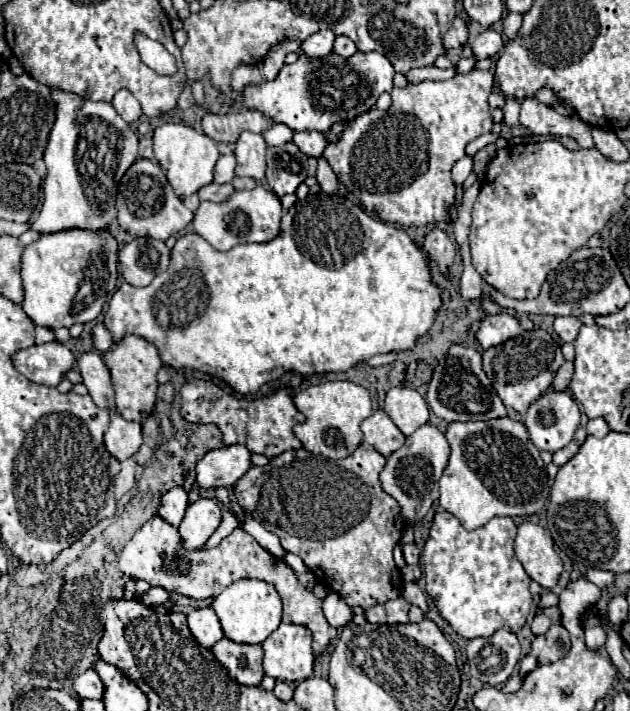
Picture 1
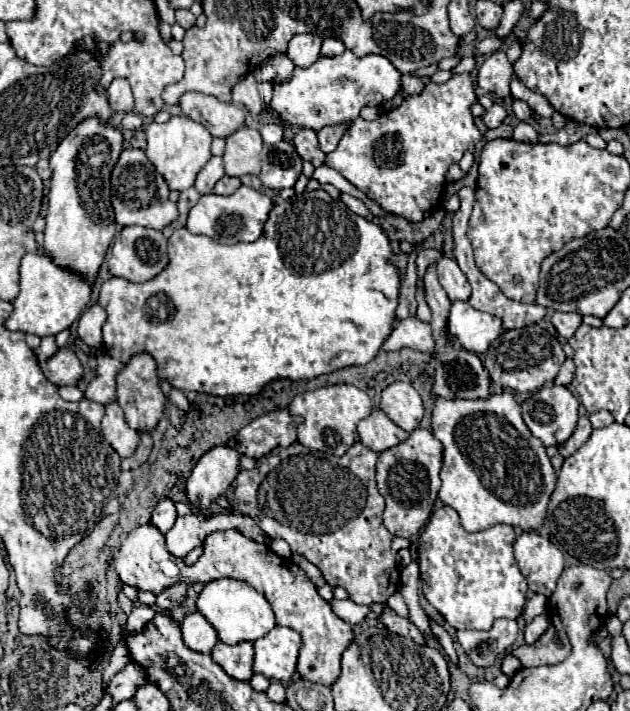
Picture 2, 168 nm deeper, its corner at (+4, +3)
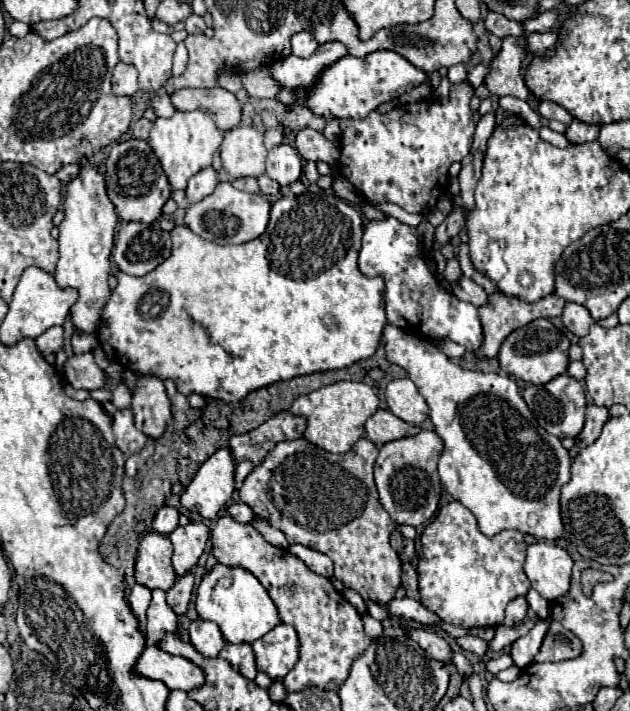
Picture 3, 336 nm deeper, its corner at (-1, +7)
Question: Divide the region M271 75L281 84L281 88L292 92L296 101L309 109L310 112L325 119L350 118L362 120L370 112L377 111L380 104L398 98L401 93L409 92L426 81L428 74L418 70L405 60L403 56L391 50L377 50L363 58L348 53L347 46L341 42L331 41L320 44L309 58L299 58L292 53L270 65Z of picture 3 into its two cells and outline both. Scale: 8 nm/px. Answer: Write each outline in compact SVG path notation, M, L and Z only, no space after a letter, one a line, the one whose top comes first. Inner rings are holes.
M331 41L320 44L309 58L299 58L292 53L270 65L271 75L281 88L294 93L297 87L307 88L314 84L317 75L324 68L347 56L348 49L341 42Z
M377 50L363 58L348 53L347 56L324 68L317 75L313 85L307 88L297 87L293 95L306 109L325 119L362 120L370 112L377 111L380 104L413 90L423 84L426 78L428 78L426 72L418 70L403 56L391 50Z

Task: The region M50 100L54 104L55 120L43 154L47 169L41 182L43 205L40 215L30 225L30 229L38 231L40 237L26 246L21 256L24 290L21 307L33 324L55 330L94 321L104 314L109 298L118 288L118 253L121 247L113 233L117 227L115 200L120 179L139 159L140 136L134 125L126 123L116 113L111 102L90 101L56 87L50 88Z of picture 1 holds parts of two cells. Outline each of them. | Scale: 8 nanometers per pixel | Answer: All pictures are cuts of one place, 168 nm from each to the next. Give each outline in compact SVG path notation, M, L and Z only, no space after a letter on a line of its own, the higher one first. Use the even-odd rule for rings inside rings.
M50 88L55 120L44 149L47 169L41 182L43 205L30 229L39 234L72 228L107 229L117 227L115 200L120 179L139 159L139 138L134 125L116 113L111 102L90 101L86 97Z
M72 228L40 234L37 241L25 247L21 256L24 290L21 307L29 320L55 330L88 323L104 314L109 298L118 288L120 248L113 228Z

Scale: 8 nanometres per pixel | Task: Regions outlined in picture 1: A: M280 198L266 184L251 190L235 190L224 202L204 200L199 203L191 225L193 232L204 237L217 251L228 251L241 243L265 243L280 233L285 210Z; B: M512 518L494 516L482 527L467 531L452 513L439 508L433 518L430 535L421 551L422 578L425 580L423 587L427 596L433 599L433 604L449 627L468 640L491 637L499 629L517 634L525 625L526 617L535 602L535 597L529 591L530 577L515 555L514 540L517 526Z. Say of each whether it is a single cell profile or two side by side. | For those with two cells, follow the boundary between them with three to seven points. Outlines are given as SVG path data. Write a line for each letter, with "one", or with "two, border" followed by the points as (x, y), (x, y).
A: one
B: one

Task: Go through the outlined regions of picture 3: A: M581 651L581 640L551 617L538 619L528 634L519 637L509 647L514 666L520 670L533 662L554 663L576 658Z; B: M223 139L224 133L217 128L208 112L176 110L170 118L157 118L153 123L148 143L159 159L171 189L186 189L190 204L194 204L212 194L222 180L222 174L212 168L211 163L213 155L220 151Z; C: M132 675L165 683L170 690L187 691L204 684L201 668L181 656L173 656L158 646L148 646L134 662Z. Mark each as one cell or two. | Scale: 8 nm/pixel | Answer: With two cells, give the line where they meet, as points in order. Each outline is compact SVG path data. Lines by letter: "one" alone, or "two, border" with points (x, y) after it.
A: two, border (552, 619), (539, 648), (532, 657), (533, 661)
B: two, border (211, 166), (208, 165), (197, 171), (188, 180), (186, 188)
C: one

